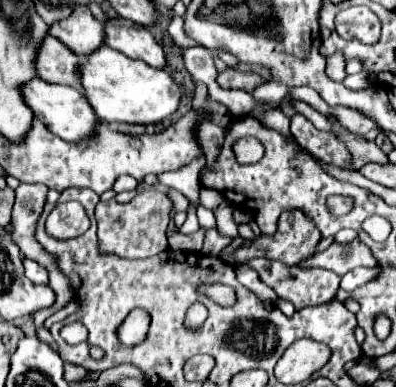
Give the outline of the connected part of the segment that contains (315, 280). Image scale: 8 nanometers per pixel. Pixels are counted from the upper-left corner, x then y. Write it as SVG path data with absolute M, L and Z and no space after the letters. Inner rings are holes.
M256 257L252 261L248 261L248 265L258 271L260 281L266 283L268 287L272 287L280 299L290 301L296 309L304 309L310 305L322 305L334 299L336 289L340 285L340 277L332 275L332 271L326 269L302 269L302 267L286 267L280 261L270 261L264 257Z

